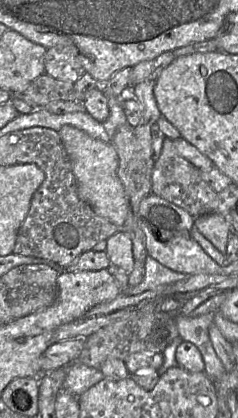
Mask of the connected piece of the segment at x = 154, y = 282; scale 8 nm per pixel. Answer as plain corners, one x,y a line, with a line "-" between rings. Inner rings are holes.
148,255
145,259
145,276
141,283
133,287
129,286
122,294
139,295
145,291
172,285
178,281
187,279
189,276
173,271

